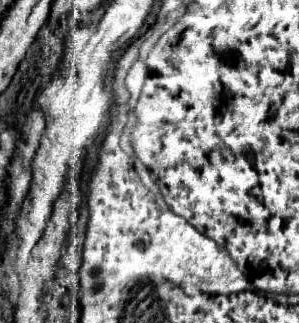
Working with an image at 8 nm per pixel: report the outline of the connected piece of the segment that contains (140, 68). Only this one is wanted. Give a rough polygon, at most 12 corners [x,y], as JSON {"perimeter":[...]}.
{"perimeter":[[145,60],[135,63],[125,79],[131,99],[138,99],[148,70]]}

